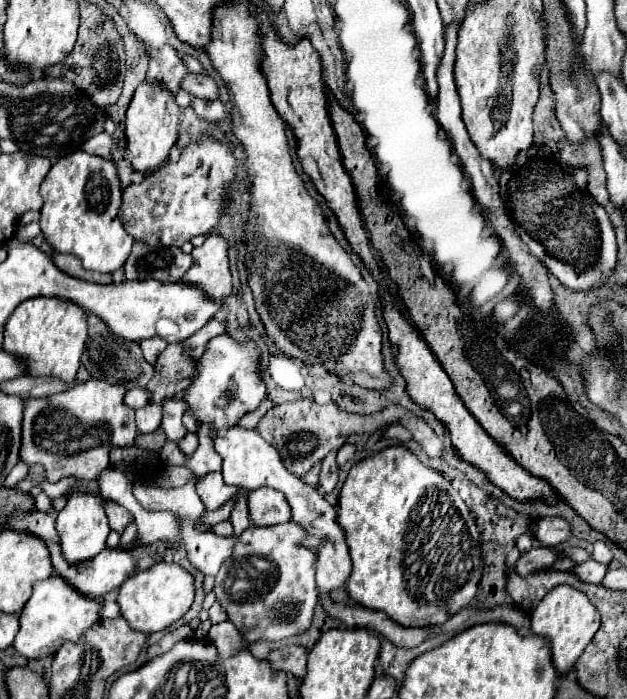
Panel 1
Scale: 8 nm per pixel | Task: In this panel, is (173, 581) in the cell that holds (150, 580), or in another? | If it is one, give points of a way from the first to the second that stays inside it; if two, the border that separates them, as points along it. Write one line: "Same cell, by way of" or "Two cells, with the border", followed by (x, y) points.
Same cell, by way of (155, 586)

